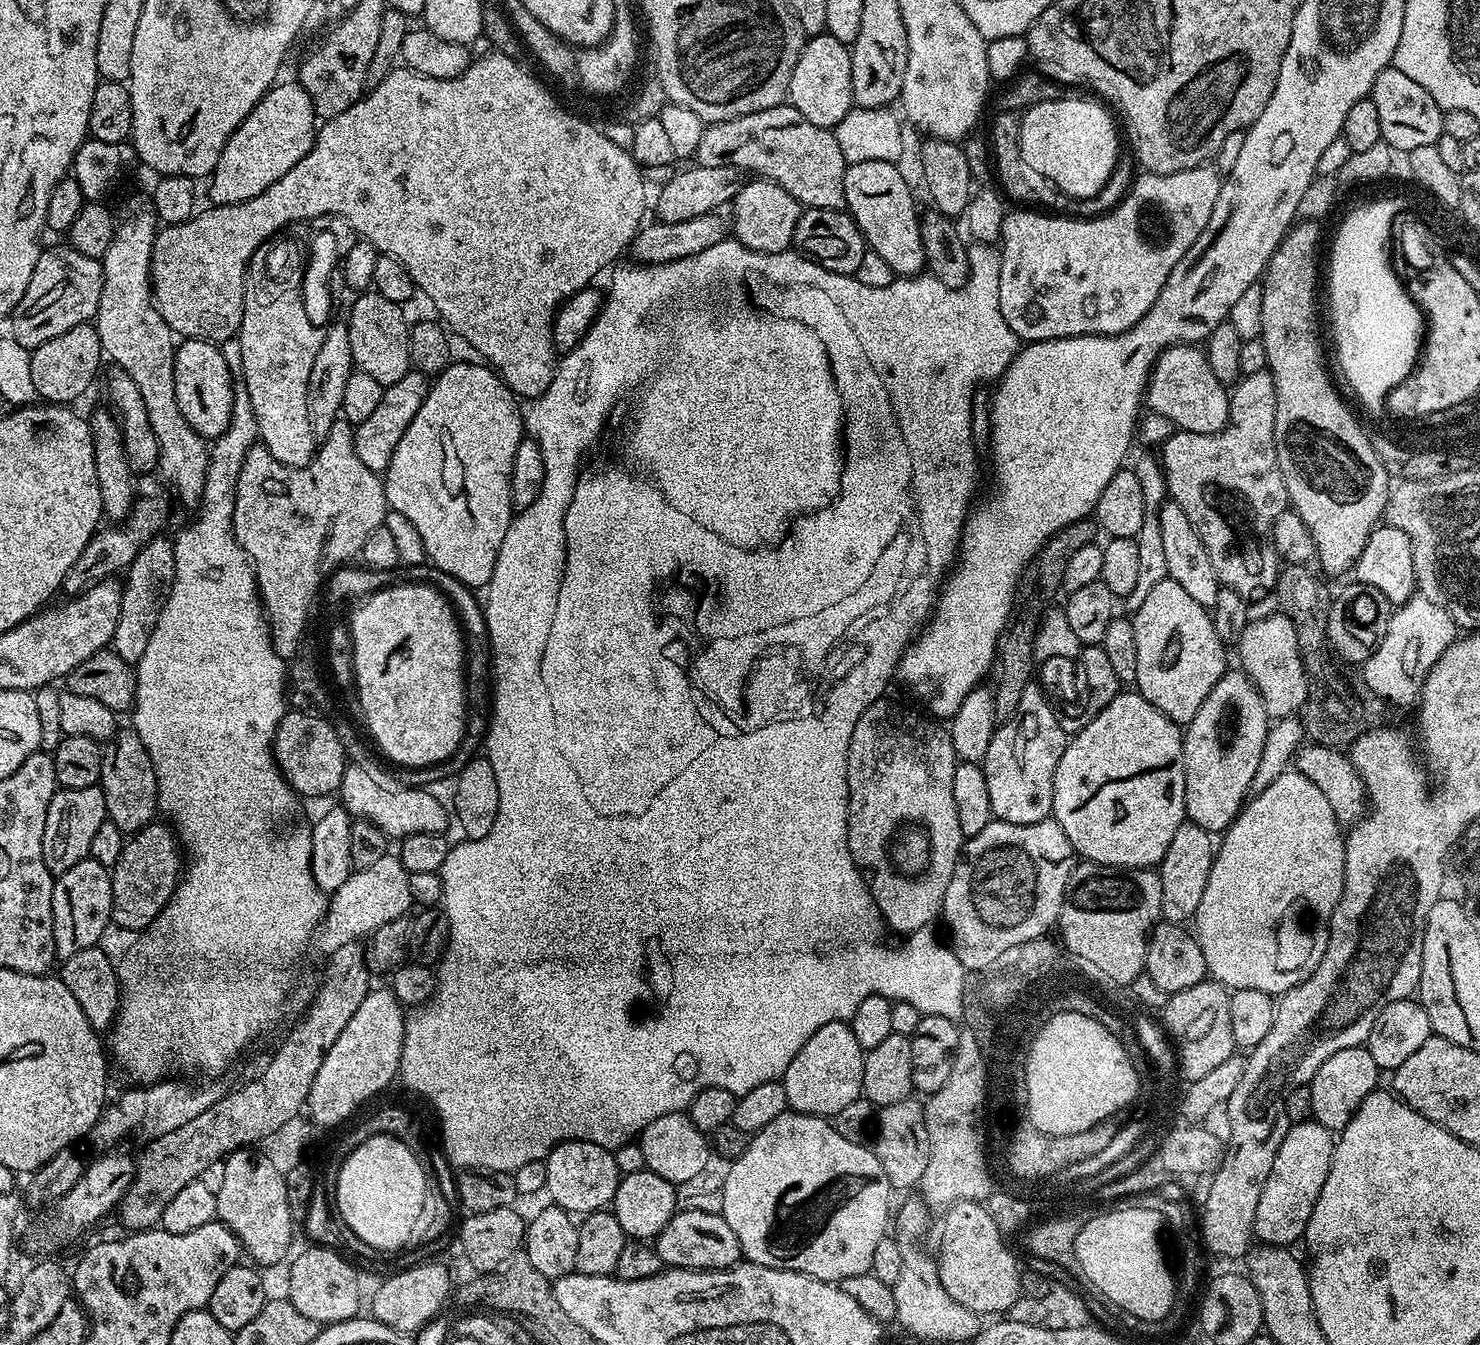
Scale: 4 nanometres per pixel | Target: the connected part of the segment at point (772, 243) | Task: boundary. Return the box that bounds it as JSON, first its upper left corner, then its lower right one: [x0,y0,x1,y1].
[730,179,802,252]

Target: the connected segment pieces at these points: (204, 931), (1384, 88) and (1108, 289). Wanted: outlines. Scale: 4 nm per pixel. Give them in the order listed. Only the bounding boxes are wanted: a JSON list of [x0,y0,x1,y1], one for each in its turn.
[[110,382,329,1086],[1370,66,1444,152],[999,166,1222,342]]

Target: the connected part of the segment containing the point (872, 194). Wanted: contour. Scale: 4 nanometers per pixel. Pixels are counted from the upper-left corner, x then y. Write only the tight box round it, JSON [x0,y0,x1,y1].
[844,162,926,278]

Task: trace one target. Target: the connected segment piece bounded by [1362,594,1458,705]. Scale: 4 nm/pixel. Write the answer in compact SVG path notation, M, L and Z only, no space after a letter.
M1413 595L1411 600L1399 605L1388 620L1388 629L1372 651L1372 657L1362 665L1364 684L1376 696L1392 704L1415 705L1420 698L1424 680L1434 662L1442 658L1445 650L1457 639L1458 625L1452 616L1425 596Z

